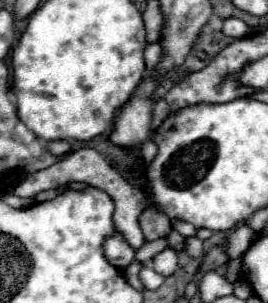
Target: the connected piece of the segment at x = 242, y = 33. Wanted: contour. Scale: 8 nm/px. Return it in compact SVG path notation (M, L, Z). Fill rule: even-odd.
M229 17L223 21L223 29L221 33L229 35L229 37L235 37L235 39L241 39L241 37L247 37L251 33L251 27L241 21L241 19L235 19L235 17Z

